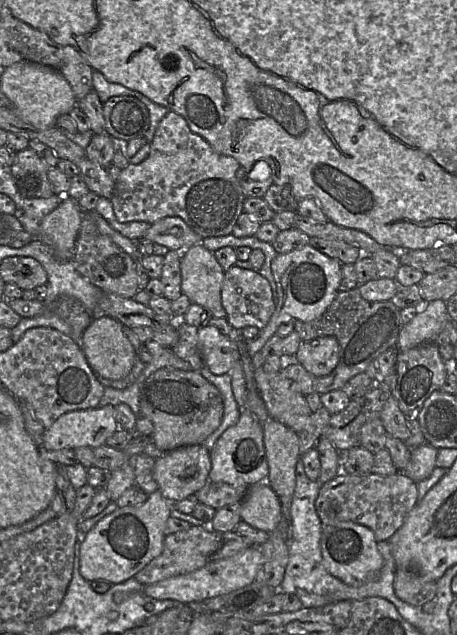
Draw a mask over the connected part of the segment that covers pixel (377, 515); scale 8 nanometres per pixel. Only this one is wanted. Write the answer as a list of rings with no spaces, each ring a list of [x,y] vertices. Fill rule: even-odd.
[[[340,472],[321,485],[315,508],[323,527],[340,522],[357,523],[371,529],[377,542],[381,542],[388,541],[403,525],[407,515],[417,504],[417,498],[417,483],[404,472],[392,475],[354,475]]]

